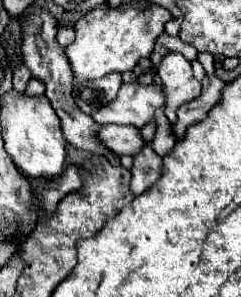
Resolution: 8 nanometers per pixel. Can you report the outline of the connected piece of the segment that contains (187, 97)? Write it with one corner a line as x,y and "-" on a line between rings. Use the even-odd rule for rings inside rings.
174,51
162,57
162,63
158,65
158,75
164,83
166,97
168,97
166,117
174,125
177,121
176,109
188,101
194,101
200,95
202,85
194,77
190,61
182,53
174,53

